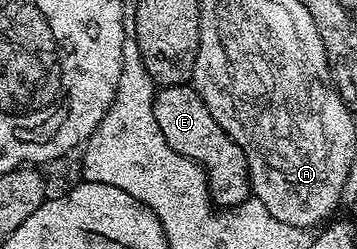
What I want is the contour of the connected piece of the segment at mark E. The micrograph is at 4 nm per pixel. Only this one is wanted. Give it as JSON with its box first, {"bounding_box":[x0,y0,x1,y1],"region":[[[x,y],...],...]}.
{"bounding_box":[154,83,251,210],"region":[[[189,83],[159,87],[154,97],[154,113],[164,140],[182,157],[202,165],[210,198],[219,209],[229,210],[251,199],[250,167],[244,150],[212,119],[211,111]]]}

